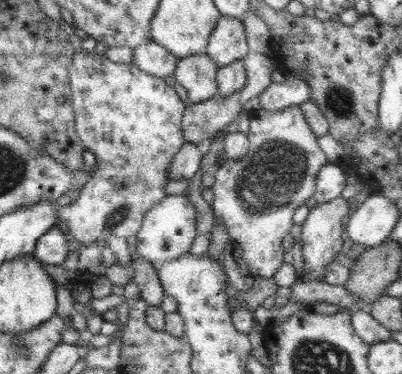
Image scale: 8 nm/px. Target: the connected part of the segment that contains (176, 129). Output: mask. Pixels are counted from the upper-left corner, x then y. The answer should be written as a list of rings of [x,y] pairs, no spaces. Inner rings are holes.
[[[80,50],[73,53],[68,68],[72,89],[72,108],[75,117],[75,131],[85,150],[96,155],[97,168],[92,178],[80,188],[78,199],[68,207],[58,206],[58,221],[65,221],[69,233],[82,243],[103,242],[111,235],[131,237],[142,226],[144,215],[166,195],[167,170],[173,156],[186,142],[181,130],[185,103],[179,98],[175,88],[169,86],[163,77],[153,77],[132,63],[119,64],[98,55]]]

